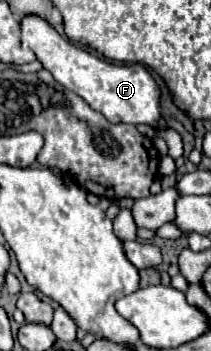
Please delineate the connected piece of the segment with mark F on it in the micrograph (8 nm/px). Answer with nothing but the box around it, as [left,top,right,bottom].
[22,16,166,128]

